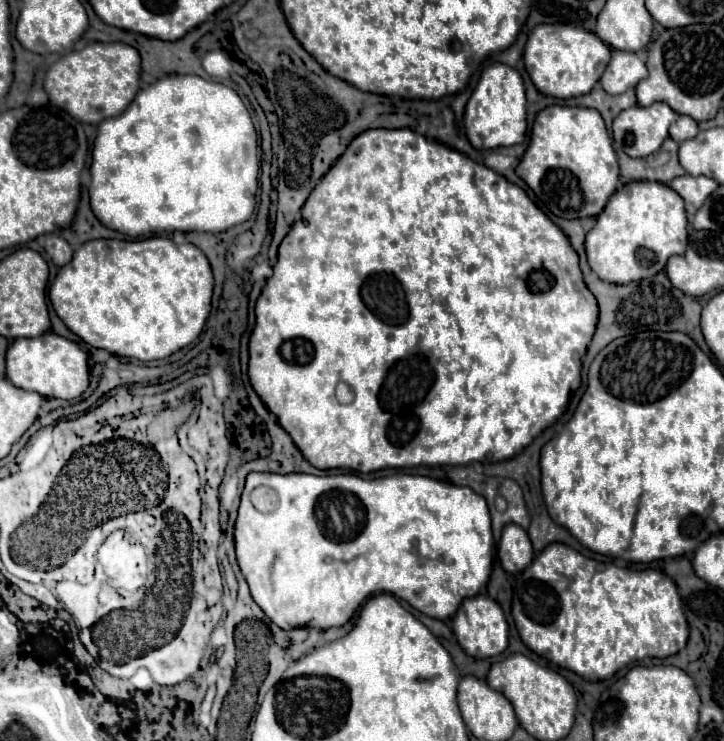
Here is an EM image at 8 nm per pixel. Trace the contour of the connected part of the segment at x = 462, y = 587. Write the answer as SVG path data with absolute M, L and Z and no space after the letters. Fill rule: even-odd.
M251 472L245 482L245 490L241 496L239 516L235 522L235 548L237 548L237 564L241 574L245 576L253 600L259 604L259 608L269 616L272 623L277 624L283 630L293 628L318 628L327 630L335 626L345 626L355 610L377 590L395 594L397 598L407 600L413 608L419 608L427 616L435 618L451 618L461 602L465 598L477 596L483 592L483 588L489 582L491 564L493 564L493 534L491 534L491 516L485 498L477 492L473 492L467 486L455 486L449 482L439 482L427 476L415 476L415 474L393 474L377 480L363 480L355 474L337 474L337 476L313 476L313 474L273 474L273 472ZM257 486L269 486L277 494L277 504L271 512L259 512L251 502L249 494Z

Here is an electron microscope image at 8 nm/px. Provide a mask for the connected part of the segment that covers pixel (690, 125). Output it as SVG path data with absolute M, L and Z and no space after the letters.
M679 116L671 128L669 128L669 136L675 140L675 142L683 142L683 140L689 140L689 138L695 138L699 132L697 128L697 122L689 116Z

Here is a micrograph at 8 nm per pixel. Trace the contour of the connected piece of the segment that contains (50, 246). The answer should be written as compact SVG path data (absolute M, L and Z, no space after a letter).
M47 234L45 252L51 256L51 260L53 260L57 266L65 266L65 264L73 258L73 248L71 248L69 242L67 242L65 238L61 238L59 234Z

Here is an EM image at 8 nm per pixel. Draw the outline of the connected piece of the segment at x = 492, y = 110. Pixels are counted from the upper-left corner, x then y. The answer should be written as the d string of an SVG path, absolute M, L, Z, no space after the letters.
M491 64L483 70L481 80L471 94L465 110L465 130L469 142L479 150L491 150L499 146L521 144L527 134L527 112L525 112L525 84L517 70L503 68L507 64Z

